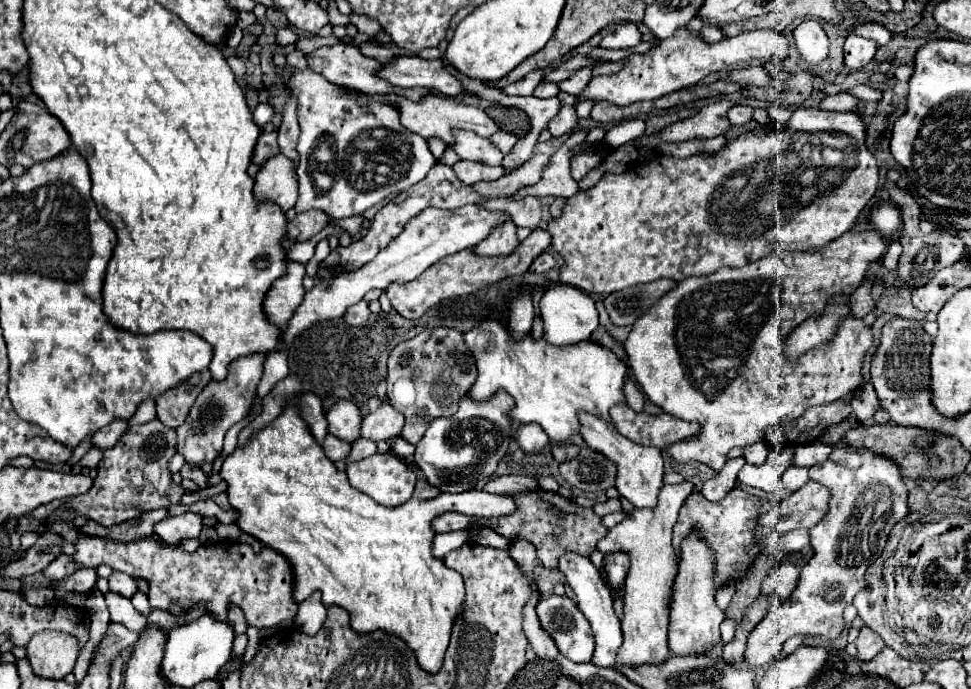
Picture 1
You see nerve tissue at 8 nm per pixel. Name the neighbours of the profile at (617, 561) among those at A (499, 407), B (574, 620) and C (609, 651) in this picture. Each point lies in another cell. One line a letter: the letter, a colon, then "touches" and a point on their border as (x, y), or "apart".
A: apart
B: apart
C: touches (607, 583)

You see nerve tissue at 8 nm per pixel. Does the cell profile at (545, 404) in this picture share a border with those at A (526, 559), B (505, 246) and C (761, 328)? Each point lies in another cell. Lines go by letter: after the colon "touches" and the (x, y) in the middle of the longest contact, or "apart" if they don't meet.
A: apart
B: apart
C: touches (628, 366)

